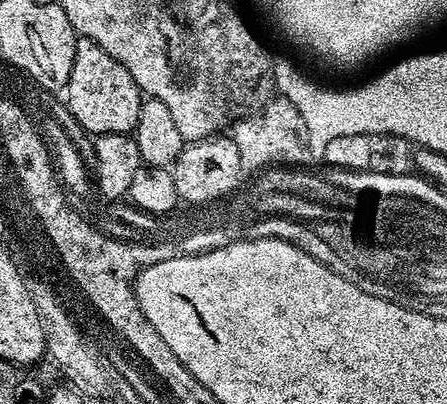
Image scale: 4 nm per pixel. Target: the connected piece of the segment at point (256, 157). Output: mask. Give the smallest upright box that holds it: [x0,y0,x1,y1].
[231,96,309,172]

